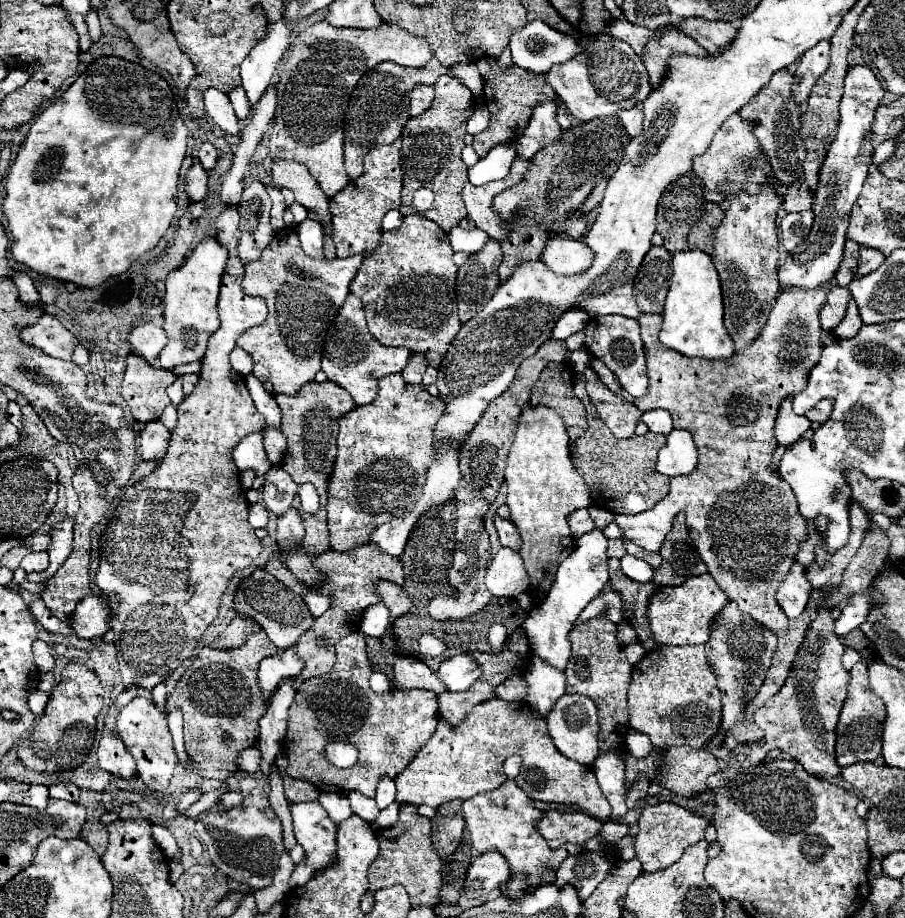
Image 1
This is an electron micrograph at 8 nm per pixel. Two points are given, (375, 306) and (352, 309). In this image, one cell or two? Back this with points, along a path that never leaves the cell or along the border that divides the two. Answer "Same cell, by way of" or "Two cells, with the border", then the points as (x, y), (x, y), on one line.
Two cells, with the border (351, 292), (360, 297), (364, 304), (367, 326), (374, 339), (386, 347), (404, 346), (411, 351), (411, 354)

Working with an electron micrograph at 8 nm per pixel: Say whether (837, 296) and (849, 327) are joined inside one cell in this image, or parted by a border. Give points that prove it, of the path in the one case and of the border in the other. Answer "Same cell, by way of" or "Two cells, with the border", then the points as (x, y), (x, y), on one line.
Two cells, with the border (829, 334), (842, 322), (842, 319), (844, 318), (844, 315), (846, 314), (848, 308), (848, 301), (850, 300), (851, 296)

